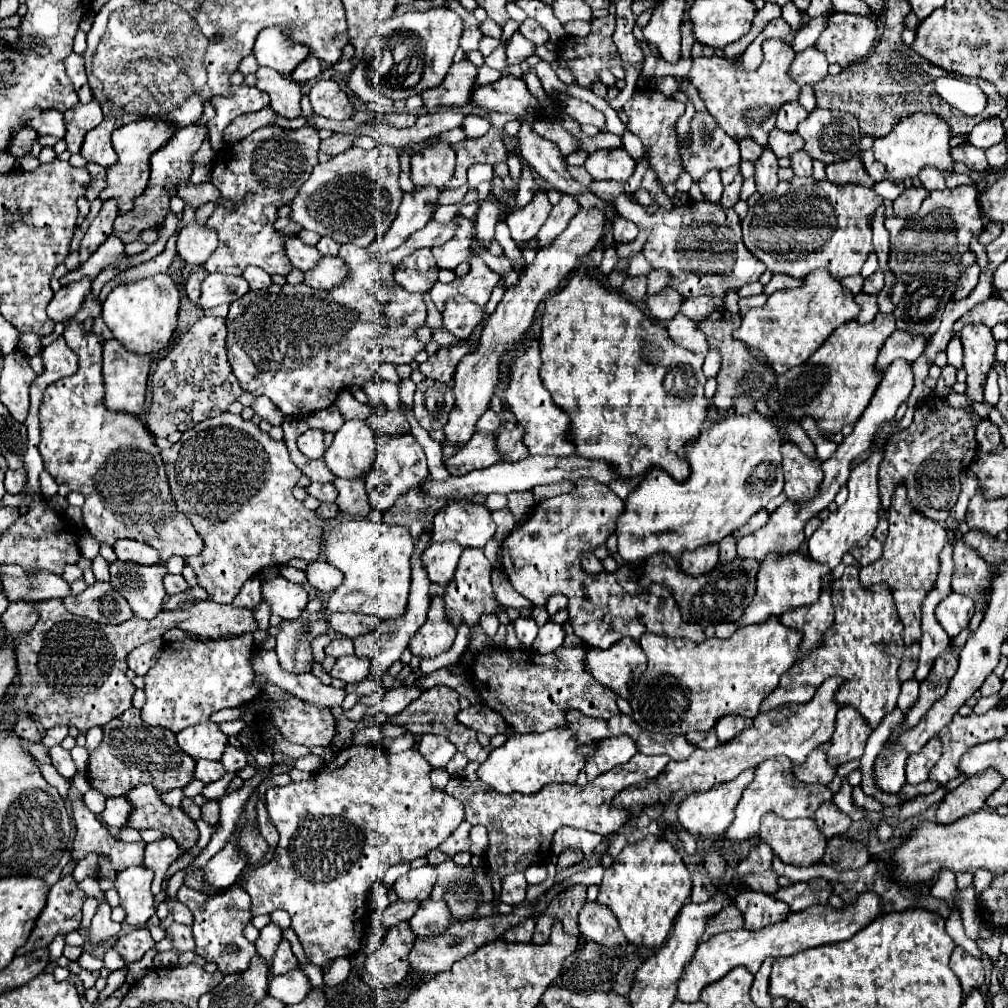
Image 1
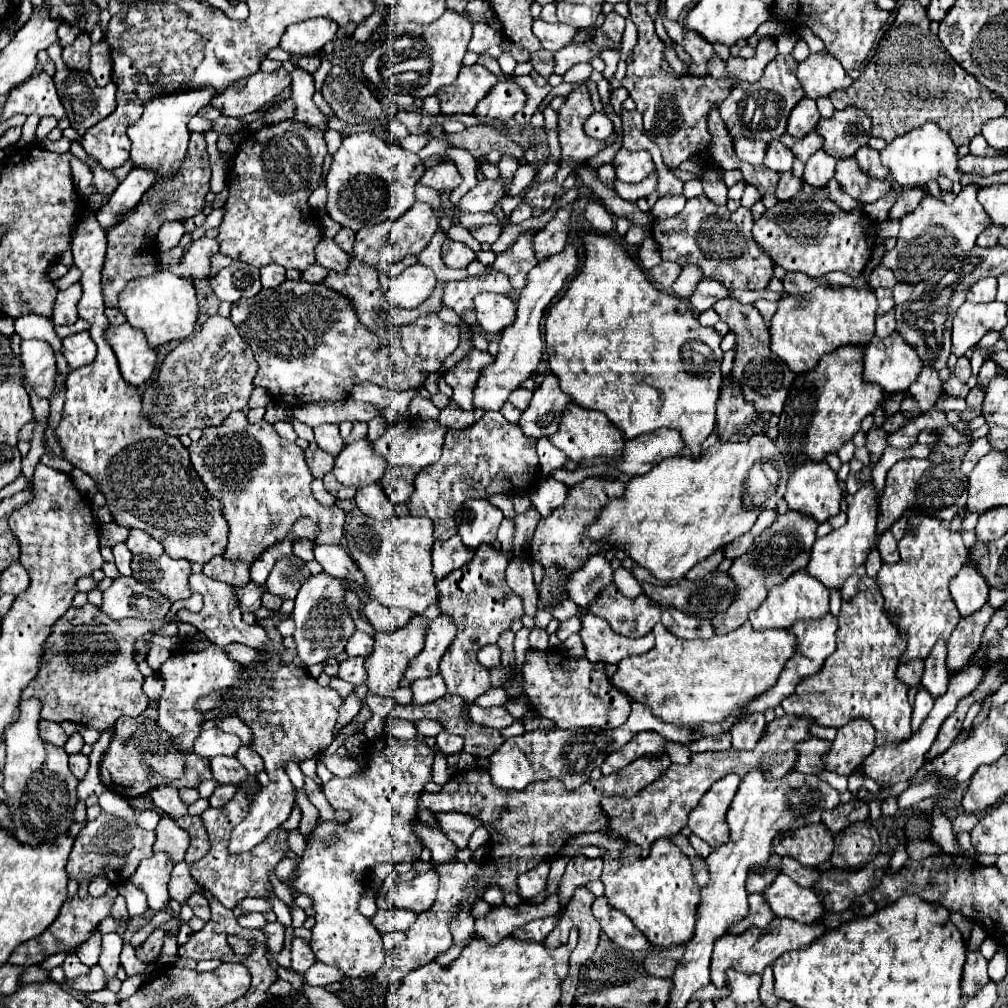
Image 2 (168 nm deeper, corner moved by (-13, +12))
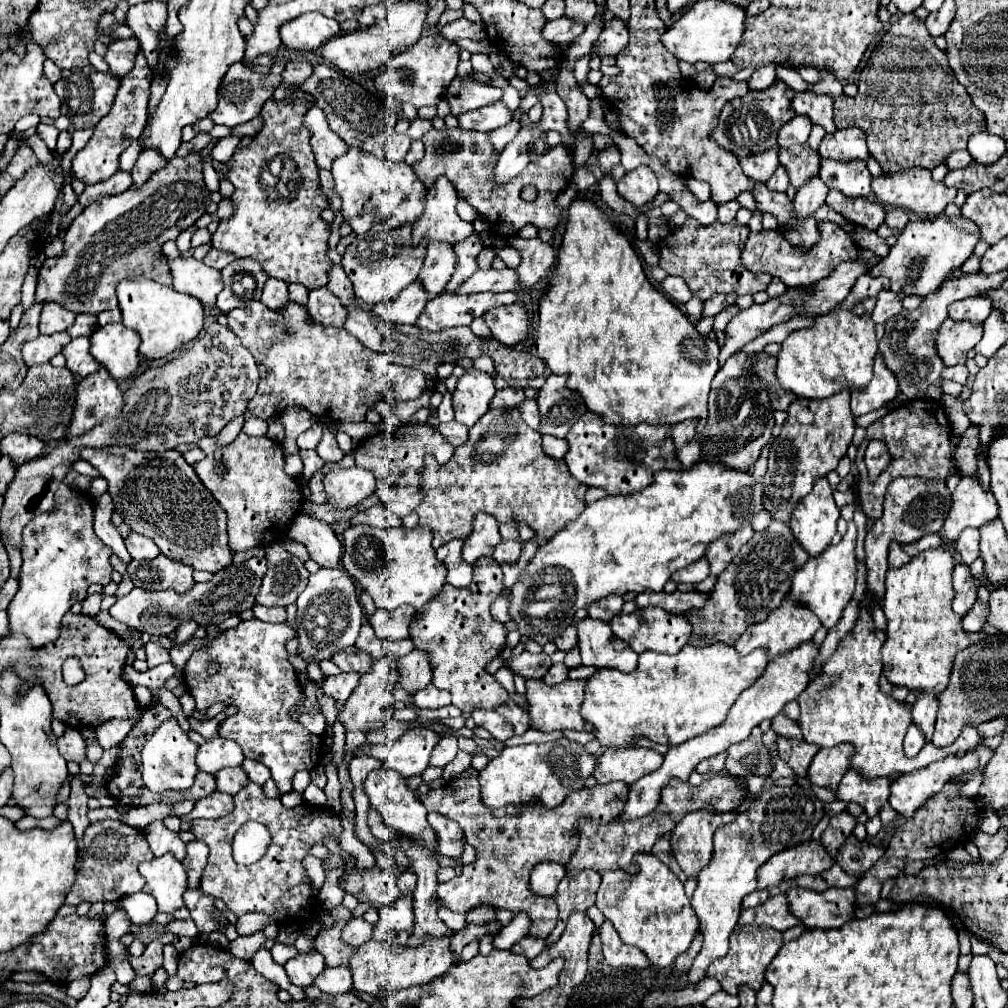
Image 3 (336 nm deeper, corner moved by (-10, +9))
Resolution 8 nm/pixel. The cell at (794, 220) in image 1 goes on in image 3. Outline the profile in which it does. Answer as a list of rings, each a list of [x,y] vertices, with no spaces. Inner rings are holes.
[[[819,220],[817,228],[819,228],[821,236],[819,236],[819,242],[811,248],[793,246],[779,230],[761,230],[757,234],[749,234],[741,260],[749,270],[769,272],[769,274],[781,278],[787,286],[801,286],[801,284],[809,286],[811,282],[819,282],[821,278],[829,276],[829,272],[835,264],[845,262],[845,260],[857,260],[859,250],[855,246],[853,238],[843,228],[839,228],[837,224],[833,224],[829,220]]]

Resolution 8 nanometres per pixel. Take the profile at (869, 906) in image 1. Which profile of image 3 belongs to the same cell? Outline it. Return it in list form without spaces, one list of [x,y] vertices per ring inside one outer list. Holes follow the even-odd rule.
[[[737,926],[731,934],[731,946],[727,956],[717,958],[711,962],[711,966],[707,968],[707,976],[713,976],[719,984],[721,990],[729,992],[729,994],[737,994],[737,986],[739,984],[747,984],[753,990],[759,990],[763,984],[763,974],[765,968],[771,964],[771,960],[775,958],[775,954],[779,952],[779,948],[783,946],[783,934],[779,930],[767,928],[767,926]]]

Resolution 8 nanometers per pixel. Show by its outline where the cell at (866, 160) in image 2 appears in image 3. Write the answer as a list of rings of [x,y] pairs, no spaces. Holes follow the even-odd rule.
[[[821,160],[819,168],[821,180],[829,188],[841,190],[849,198],[869,196],[871,194],[871,172],[867,170],[867,164],[863,160],[851,160],[851,162],[829,162]]]

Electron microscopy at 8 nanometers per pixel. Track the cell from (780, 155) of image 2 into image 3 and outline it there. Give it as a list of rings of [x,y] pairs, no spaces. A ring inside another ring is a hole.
[[[783,164],[777,166],[775,174],[767,180],[767,186],[769,186],[769,190],[777,190],[777,192],[785,192],[785,190],[787,190],[787,186],[789,186],[789,176],[787,176],[787,170],[785,170]]]

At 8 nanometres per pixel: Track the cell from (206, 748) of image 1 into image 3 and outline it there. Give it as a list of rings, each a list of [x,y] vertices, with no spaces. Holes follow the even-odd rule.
[[[221,736],[205,740],[205,744],[201,744],[197,750],[197,766],[199,770],[205,770],[209,774],[215,774],[217,770],[227,766],[241,766],[243,758],[245,756],[239,744]]]

